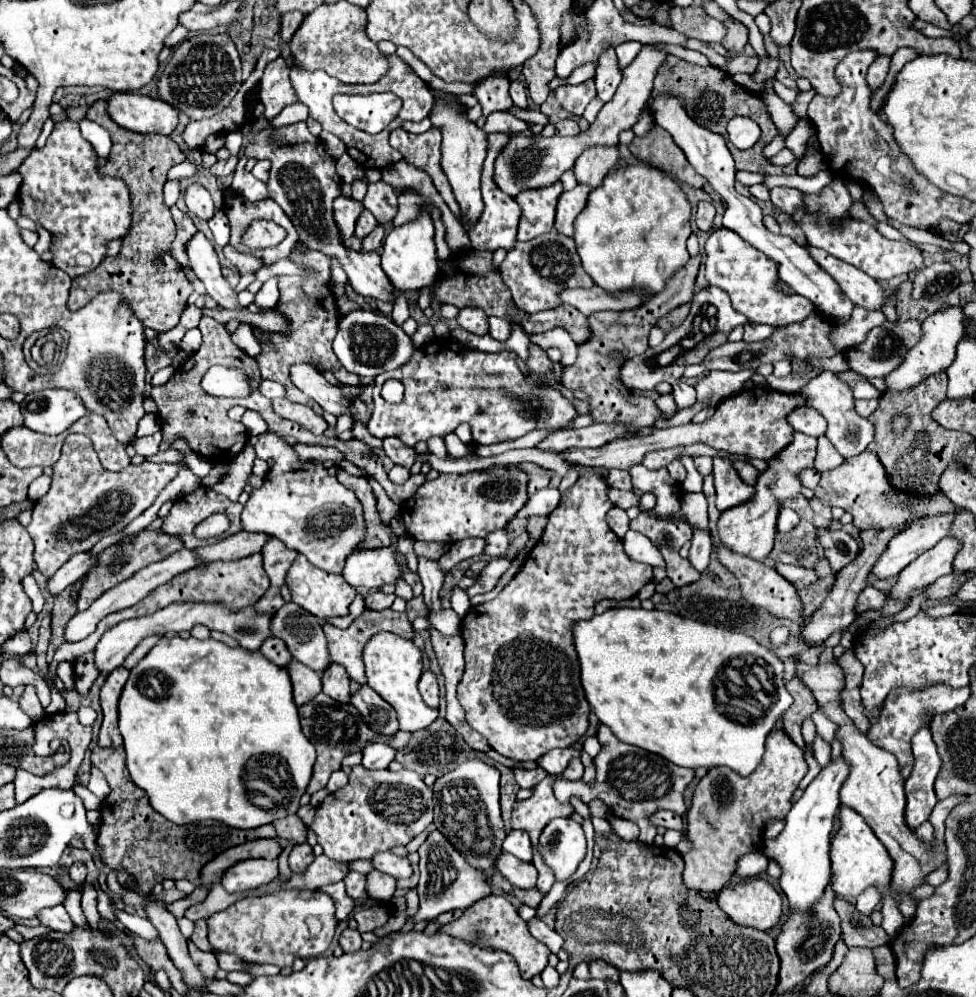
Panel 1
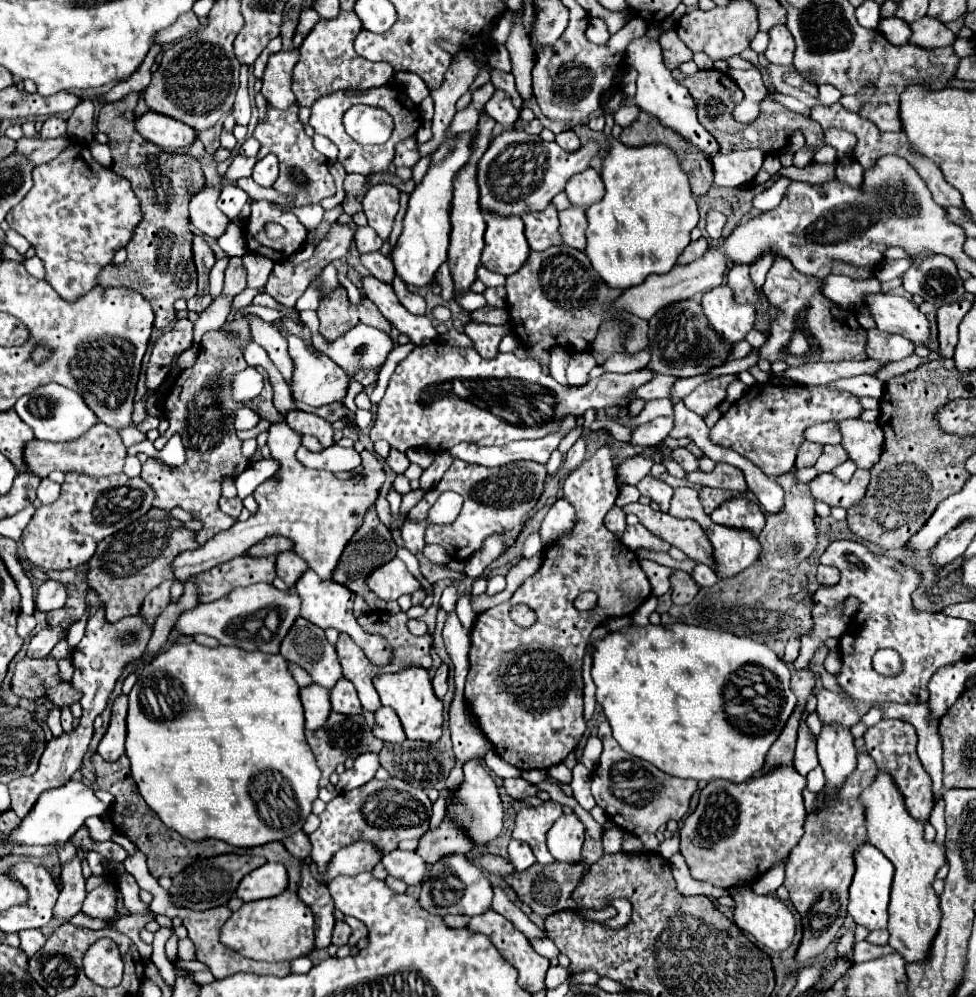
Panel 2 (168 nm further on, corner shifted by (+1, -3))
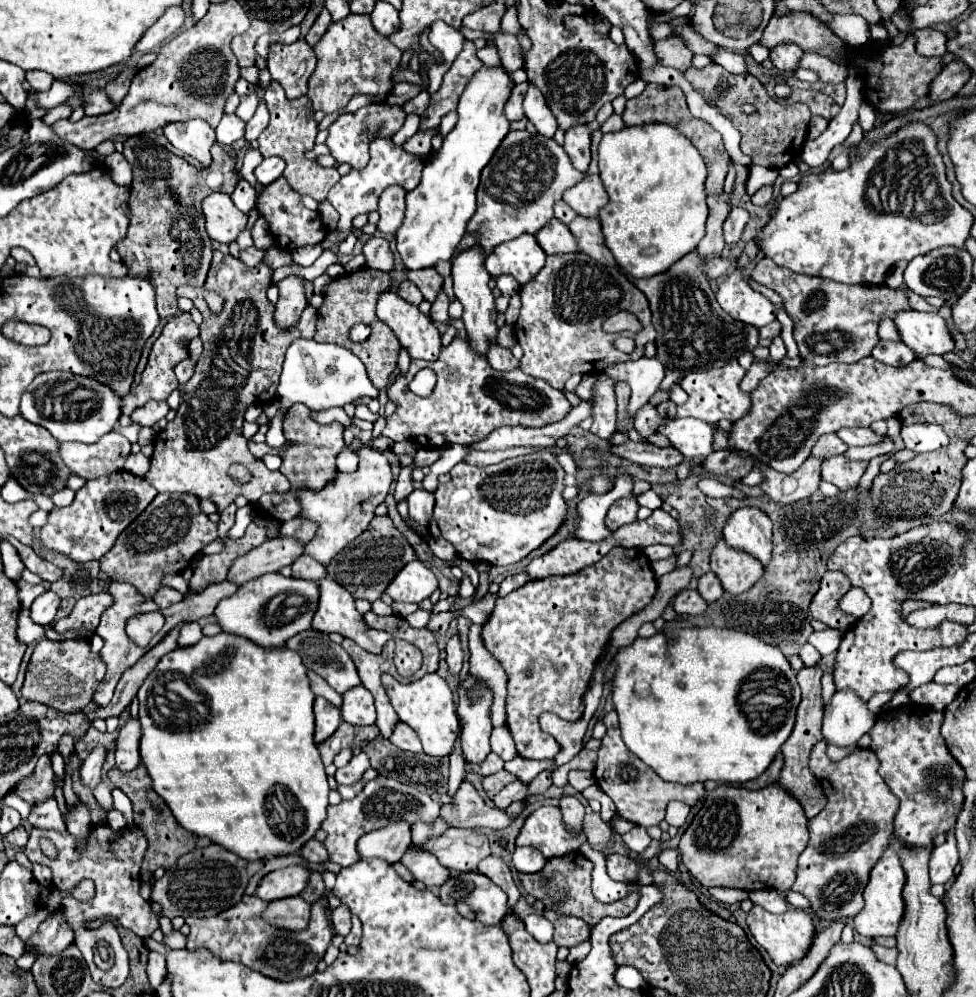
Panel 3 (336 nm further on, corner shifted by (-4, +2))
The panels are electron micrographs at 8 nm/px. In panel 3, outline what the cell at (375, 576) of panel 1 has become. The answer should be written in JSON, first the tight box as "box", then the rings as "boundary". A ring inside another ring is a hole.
{"box":[386,560,438,602],"boundary":[[[412,560],[398,572],[398,576],[394,576],[394,580],[386,588],[386,594],[392,600],[422,602],[436,588],[438,588],[438,580],[434,572],[424,562]]]}

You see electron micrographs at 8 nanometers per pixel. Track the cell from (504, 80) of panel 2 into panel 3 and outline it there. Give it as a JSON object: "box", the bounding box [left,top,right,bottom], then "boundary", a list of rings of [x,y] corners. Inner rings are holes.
{"box":[478,46,500,68],"boundary":[[[484,46],[482,50],[478,50],[478,58],[484,62],[486,68],[500,66],[500,58],[498,58],[498,52],[496,52],[496,46]]]}

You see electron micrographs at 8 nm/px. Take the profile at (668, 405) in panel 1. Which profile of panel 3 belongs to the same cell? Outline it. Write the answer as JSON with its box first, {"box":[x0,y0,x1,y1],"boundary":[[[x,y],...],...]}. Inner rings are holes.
{"box":[698,477,742,498],"boundary":[[[713,477],[702,478],[698,482],[698,488],[710,498],[740,498],[740,496],[742,496],[736,488],[727,486]]]}

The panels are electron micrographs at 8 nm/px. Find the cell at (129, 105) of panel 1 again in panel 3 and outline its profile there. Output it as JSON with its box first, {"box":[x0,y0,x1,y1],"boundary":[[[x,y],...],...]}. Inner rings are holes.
{"box":[162,120,216,166],"boundary":[[[204,120],[170,122],[162,130],[174,148],[200,160],[206,166],[212,162],[210,148],[216,142],[216,134],[214,134],[214,128],[210,128]]]}

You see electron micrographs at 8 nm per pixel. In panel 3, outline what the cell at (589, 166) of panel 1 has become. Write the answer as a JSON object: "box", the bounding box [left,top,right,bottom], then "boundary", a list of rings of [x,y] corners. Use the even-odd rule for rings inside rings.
{"box":[562,174,608,216],"boundary":[[[586,174],[584,180],[568,188],[562,198],[576,214],[582,216],[596,216],[598,210],[608,204],[608,192],[604,190],[598,174]]]}

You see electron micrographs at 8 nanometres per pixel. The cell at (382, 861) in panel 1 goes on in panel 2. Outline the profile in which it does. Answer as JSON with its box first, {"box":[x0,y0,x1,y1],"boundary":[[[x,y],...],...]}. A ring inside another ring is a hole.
{"box":[381,849,427,885],"boundary":[[[395,849],[393,853],[387,853],[381,863],[389,875],[405,881],[407,885],[419,885],[427,875],[427,863],[415,851]]]}

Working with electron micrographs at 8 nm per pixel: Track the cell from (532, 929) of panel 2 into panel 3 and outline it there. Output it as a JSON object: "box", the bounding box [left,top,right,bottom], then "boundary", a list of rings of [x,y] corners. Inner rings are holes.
{"box":[478,856,520,908],"boundary":[[[488,856],[486,860],[482,860],[478,864],[478,872],[486,874],[494,884],[498,884],[508,894],[508,906],[510,908],[516,906],[516,902],[520,900],[520,890],[516,888],[514,880],[512,880],[512,874],[510,874],[510,868],[504,864],[502,858]]]}

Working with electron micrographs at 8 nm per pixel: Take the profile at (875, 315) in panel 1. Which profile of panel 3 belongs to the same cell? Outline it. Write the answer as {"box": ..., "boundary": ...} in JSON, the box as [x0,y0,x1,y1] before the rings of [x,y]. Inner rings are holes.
{"box":[872,340,916,366],"boundary":[[[880,340],[872,352],[874,358],[882,360],[884,364],[892,364],[892,366],[902,366],[908,364],[916,358],[916,354],[902,342],[902,340]]]}

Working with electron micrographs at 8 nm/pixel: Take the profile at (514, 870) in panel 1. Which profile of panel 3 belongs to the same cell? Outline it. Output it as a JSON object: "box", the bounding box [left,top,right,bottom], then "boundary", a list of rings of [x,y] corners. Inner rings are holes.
{"box":[422,828,490,872],"boundary":[[[448,828],[442,836],[432,838],[432,840],[428,840],[428,842],[426,842],[426,844],[422,844],[422,846],[426,846],[426,850],[434,852],[434,856],[436,856],[436,858],[446,866],[446,868],[456,870],[456,872],[474,872],[474,870],[476,870],[476,866],[480,864],[480,860],[484,860],[486,856],[490,856],[488,838],[486,838],[486,836],[478,836],[478,832],[476,832],[476,830],[458,830],[458,828]]]}

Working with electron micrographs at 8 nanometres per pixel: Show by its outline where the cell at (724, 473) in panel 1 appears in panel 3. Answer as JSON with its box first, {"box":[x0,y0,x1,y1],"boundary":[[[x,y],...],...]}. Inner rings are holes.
{"box":[722,506,772,566],"boundary":[[[752,506],[734,510],[728,516],[722,534],[732,548],[752,554],[764,566],[768,564],[772,552],[772,522],[764,510]]]}

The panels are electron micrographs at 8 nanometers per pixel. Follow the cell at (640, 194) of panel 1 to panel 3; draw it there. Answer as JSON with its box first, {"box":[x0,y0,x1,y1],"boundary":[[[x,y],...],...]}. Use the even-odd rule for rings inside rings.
{"box":[598,124,708,278],"boundary":[[[644,124],[608,132],[598,146],[600,178],[610,196],[610,202],[600,210],[598,220],[606,248],[612,252],[616,266],[634,278],[652,278],[666,272],[674,262],[692,252],[704,236],[708,218],[704,180],[706,164],[692,142],[668,124]]]}

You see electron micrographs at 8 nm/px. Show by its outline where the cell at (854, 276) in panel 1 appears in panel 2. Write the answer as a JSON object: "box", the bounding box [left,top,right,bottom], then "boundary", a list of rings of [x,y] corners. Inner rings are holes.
{"box":[865,293,931,347],"boundary":[[[879,293],[879,295],[869,295],[865,303],[869,305],[873,319],[881,331],[901,335],[909,339],[913,345],[921,347],[929,345],[929,335],[931,335],[929,321],[905,297]]]}

